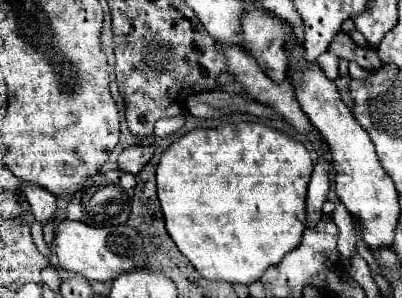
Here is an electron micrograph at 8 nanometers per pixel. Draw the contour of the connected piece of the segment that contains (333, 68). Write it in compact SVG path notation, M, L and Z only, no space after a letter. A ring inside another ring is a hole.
M328 51L323 53L323 55L319 56L319 65L321 65L321 69L325 71L325 75L329 77L329 79L335 79L337 77L337 57L335 55L331 55Z

